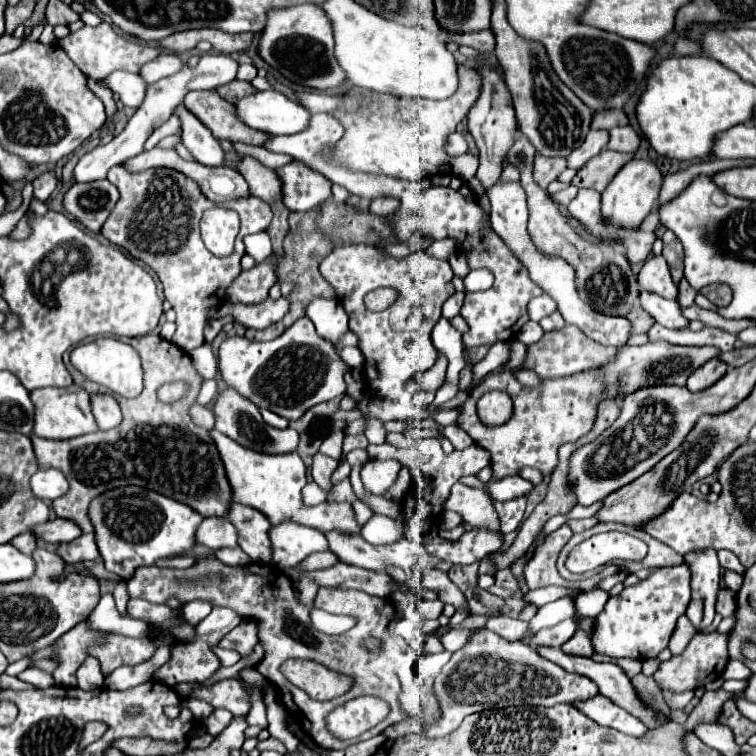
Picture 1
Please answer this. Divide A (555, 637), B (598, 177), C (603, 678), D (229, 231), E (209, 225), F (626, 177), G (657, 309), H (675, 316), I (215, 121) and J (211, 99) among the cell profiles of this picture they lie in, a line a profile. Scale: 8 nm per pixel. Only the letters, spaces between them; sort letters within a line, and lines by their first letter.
A
B
C
D E
F
G H
I J

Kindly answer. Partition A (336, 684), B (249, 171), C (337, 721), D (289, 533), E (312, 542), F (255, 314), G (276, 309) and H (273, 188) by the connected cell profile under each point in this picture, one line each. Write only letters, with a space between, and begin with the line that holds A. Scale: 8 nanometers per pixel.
A
B H
C
D E
F G

